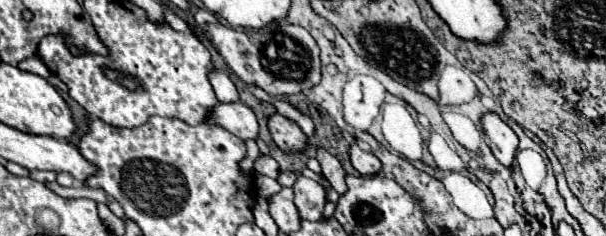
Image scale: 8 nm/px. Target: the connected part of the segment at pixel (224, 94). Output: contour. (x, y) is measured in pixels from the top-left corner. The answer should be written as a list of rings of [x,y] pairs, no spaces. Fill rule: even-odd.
[[[215,69],[211,73],[211,85],[213,85],[215,95],[221,103],[237,103],[239,101],[239,95],[237,95],[233,81],[225,73],[221,73],[219,69]]]

